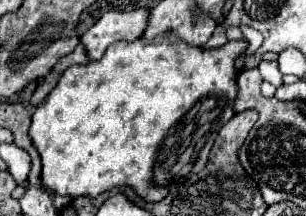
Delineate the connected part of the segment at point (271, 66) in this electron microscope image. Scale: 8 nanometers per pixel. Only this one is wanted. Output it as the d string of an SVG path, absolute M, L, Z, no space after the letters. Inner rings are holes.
M262 61L258 69L263 79L270 82L276 88L283 84L283 75L278 68L277 61Z

